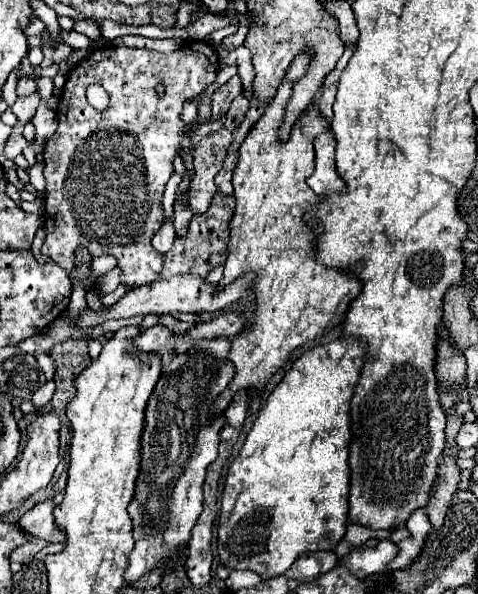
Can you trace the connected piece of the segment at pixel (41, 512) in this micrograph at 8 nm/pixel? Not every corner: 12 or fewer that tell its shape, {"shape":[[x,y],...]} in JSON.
{"shape":[[54,499],[22,515],[20,527],[48,543],[64,543],[52,515]]}

